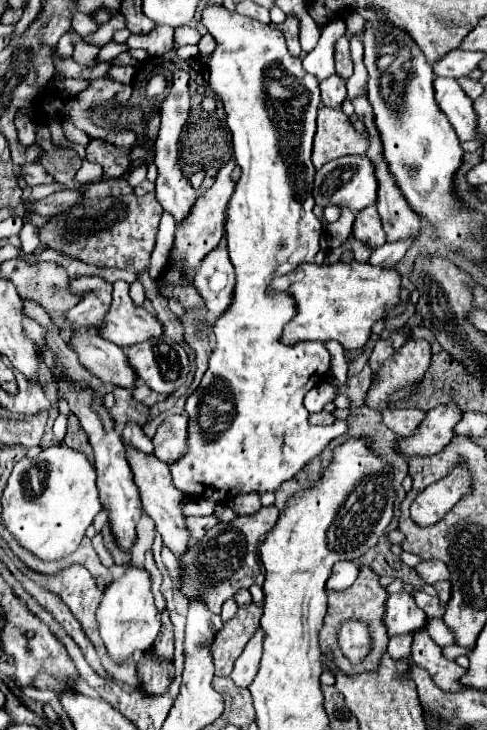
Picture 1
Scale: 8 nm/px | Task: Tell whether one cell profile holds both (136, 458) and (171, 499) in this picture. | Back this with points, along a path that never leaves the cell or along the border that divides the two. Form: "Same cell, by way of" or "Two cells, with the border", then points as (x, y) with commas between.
Same cell, by way of (156, 488)

